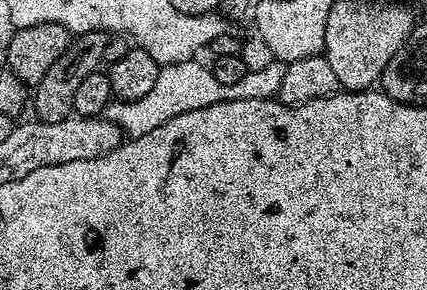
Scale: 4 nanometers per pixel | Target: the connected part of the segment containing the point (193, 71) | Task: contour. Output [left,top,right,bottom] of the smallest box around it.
[105,60,286,138]

